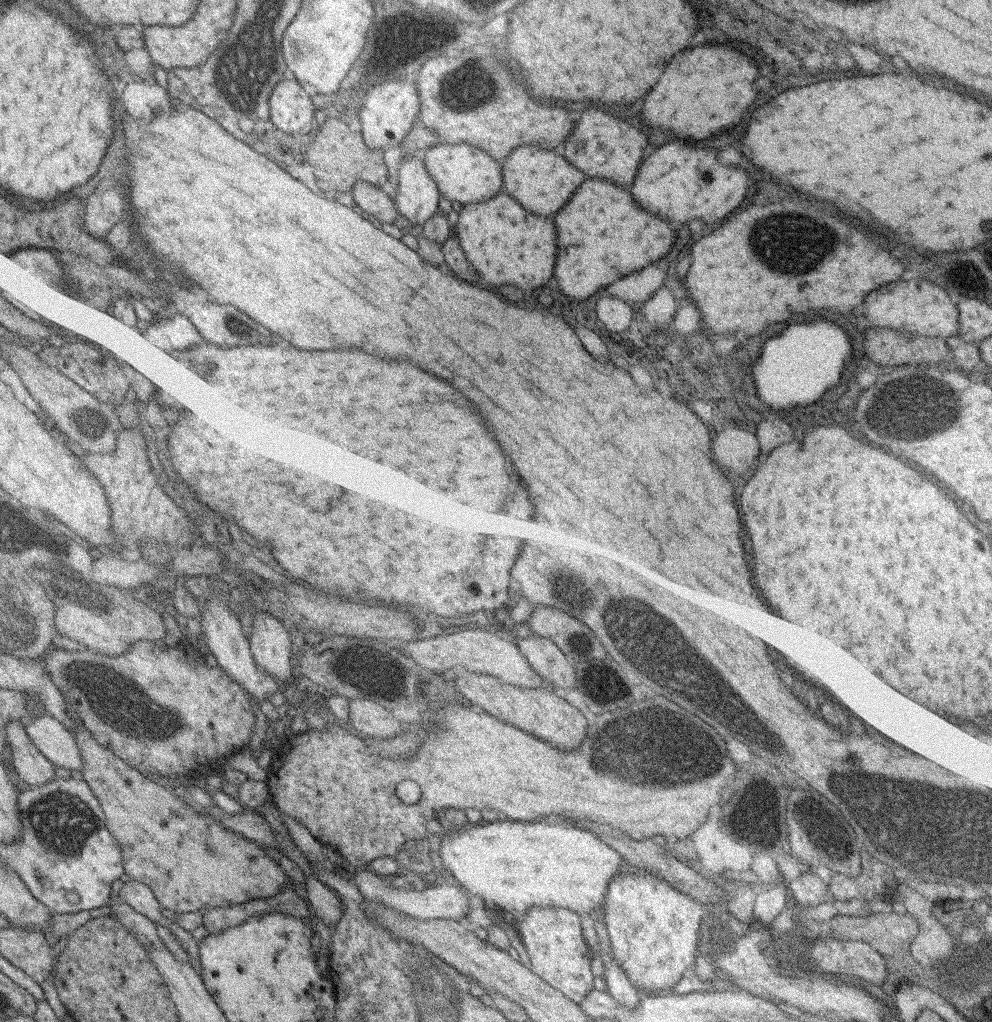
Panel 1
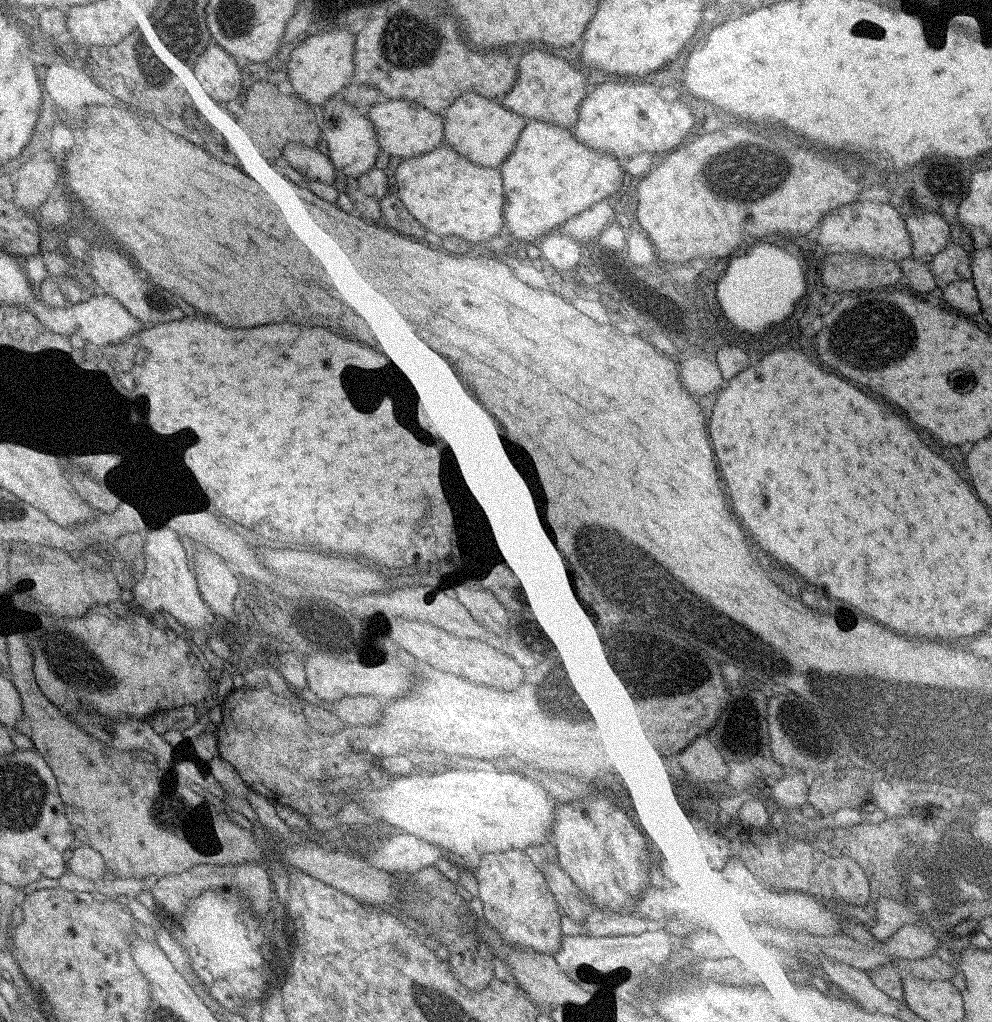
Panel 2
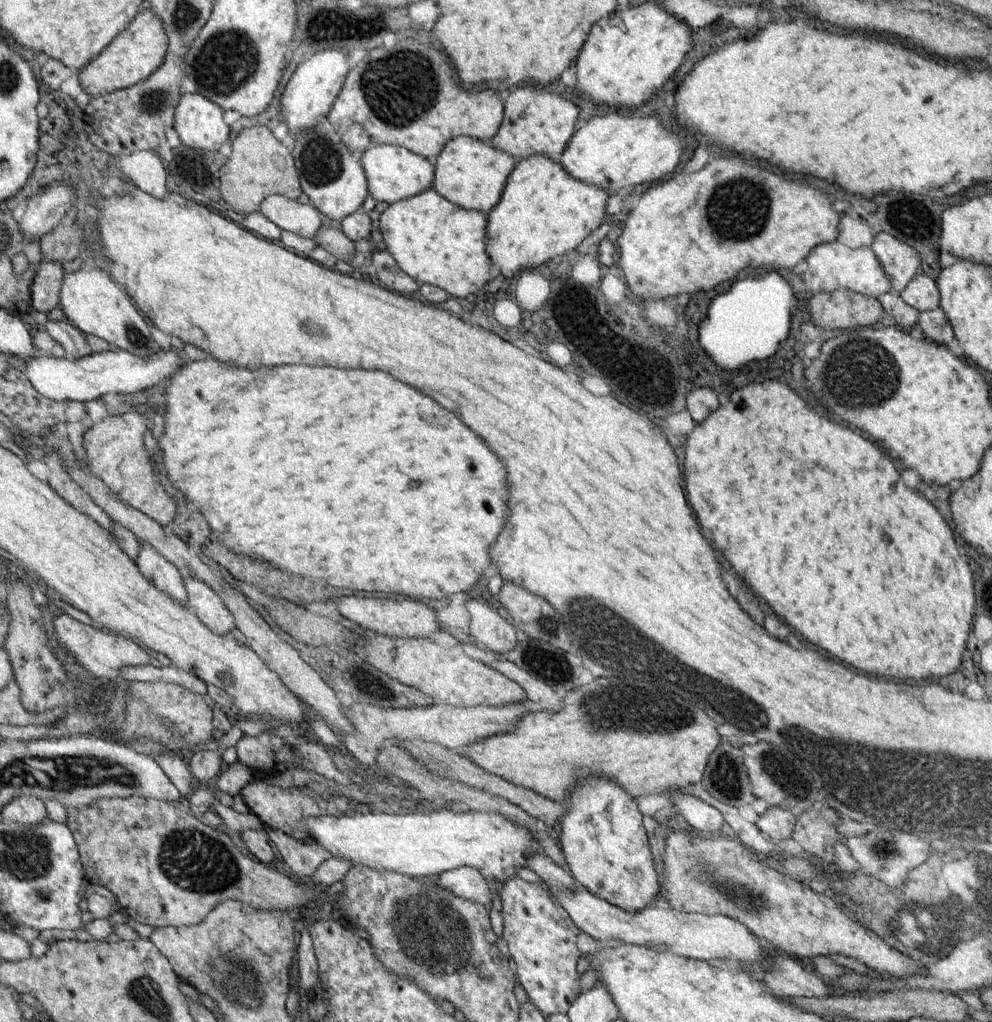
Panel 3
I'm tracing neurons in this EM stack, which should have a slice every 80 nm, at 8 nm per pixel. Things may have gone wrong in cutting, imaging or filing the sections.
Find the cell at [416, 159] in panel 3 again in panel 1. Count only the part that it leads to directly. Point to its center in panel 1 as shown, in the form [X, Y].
[466, 175]

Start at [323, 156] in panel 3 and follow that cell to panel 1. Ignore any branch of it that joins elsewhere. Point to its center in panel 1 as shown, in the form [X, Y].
[417, 200]

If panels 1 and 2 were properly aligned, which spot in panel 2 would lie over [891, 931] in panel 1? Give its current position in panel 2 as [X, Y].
[872, 844]

